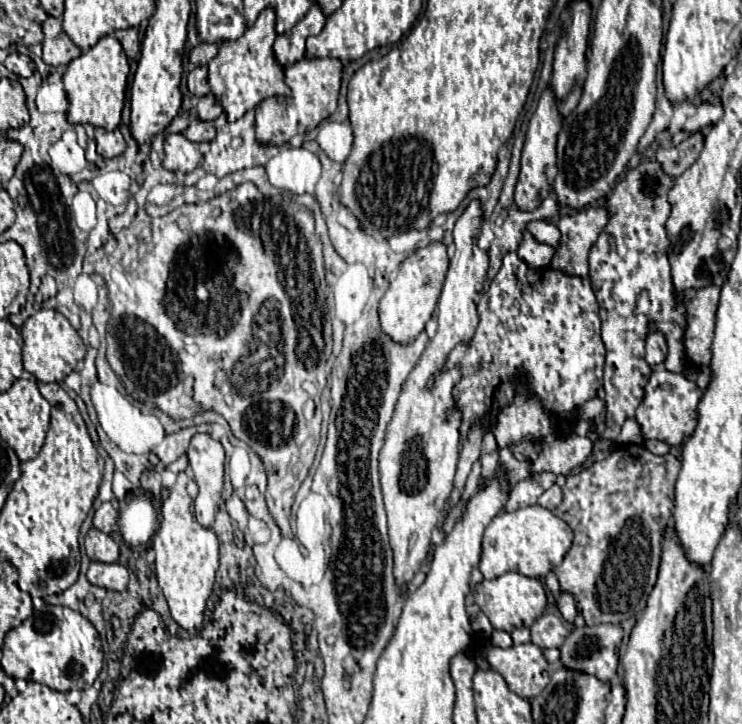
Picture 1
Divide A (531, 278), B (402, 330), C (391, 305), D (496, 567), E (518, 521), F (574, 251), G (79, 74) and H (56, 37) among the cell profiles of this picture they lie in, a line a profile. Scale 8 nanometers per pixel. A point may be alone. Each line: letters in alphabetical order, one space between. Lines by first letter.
A
B C
D E
F
G
H

